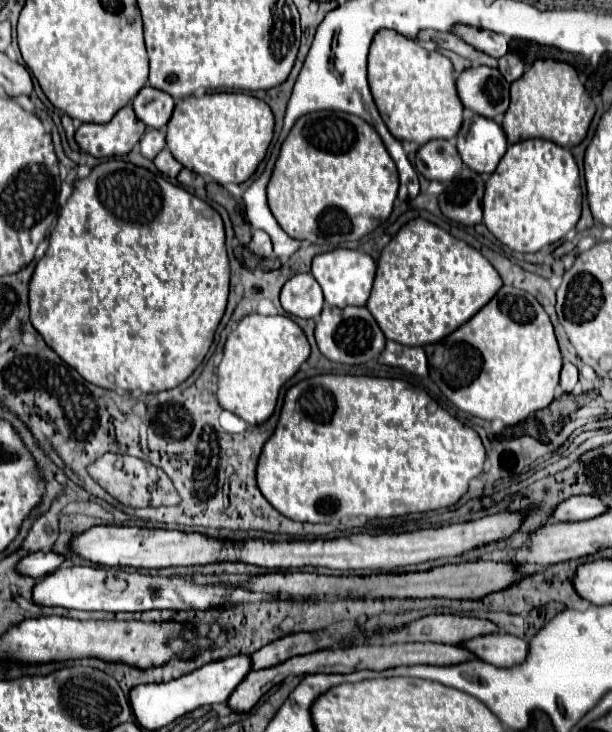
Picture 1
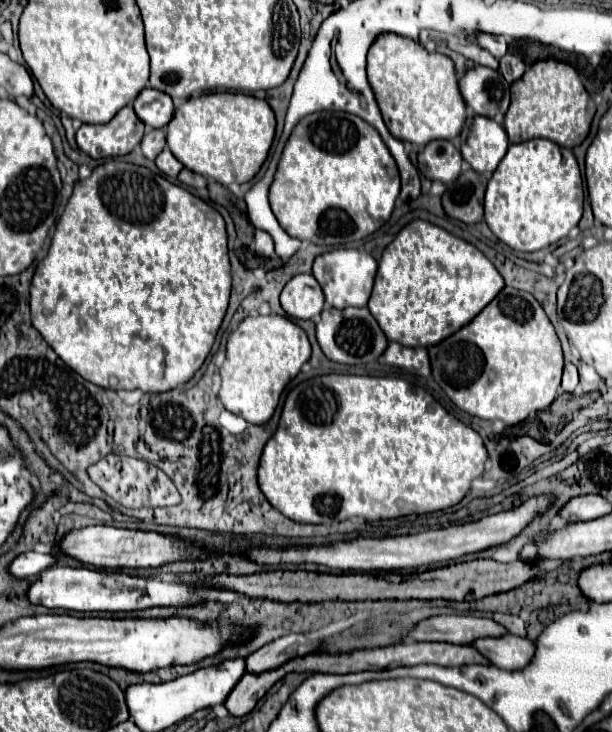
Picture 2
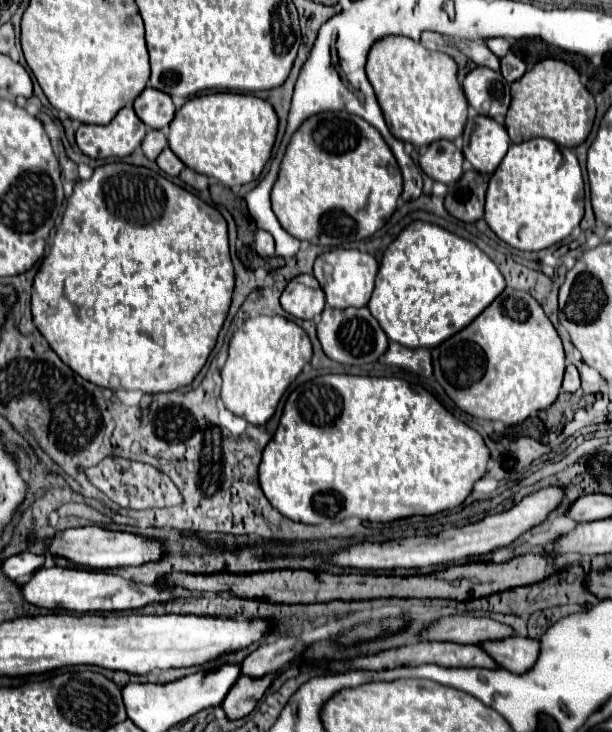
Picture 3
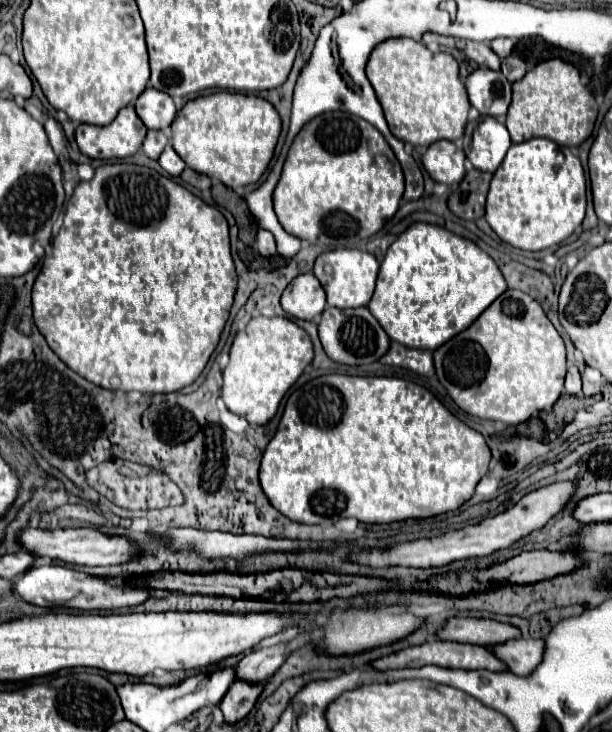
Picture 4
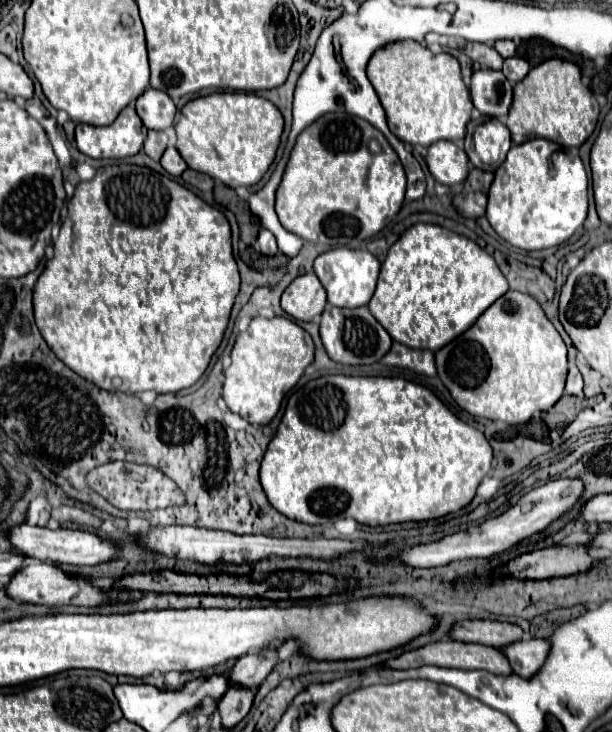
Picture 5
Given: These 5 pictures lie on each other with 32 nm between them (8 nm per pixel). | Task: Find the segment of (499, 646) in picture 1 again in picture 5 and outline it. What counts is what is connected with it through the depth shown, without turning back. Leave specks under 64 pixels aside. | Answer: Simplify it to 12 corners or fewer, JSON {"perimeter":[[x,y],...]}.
{"perimeter":[[548,640],[502,646],[514,674],[530,678],[546,660]]}

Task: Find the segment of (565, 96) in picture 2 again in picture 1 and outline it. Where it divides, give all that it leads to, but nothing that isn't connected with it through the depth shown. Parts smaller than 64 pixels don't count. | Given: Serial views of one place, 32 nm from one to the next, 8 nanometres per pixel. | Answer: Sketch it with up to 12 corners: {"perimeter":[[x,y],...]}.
{"perimeter":[[536,60],[510,84],[508,144],[580,144],[596,106],[578,72]]}

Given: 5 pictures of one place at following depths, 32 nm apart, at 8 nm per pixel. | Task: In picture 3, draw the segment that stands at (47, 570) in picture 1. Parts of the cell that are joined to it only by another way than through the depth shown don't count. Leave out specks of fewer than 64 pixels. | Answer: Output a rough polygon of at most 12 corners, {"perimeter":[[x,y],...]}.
{"perimeter":[[22,552],[2,564],[4,574],[24,582],[44,568],[46,556]]}

